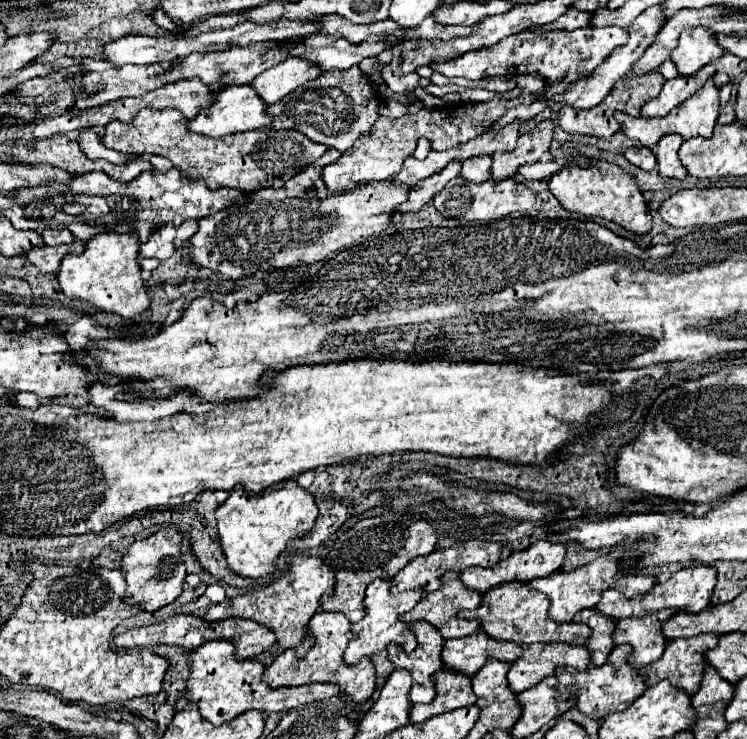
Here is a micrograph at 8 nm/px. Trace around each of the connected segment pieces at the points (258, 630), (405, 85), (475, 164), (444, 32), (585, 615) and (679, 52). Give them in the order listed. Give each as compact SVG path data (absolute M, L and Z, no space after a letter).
M246 619L246 631L242 633L242 637L230 639L230 641L236 645L238 655L242 659L242 657L256 657L264 653L268 647L276 643L276 635L268 627L262 627L260 623Z
M382 67L382 79L386 81L386 85L390 87L392 93L406 93L406 91L412 91L412 89L416 89L418 83L420 83L420 77L418 77L416 73L396 77L390 67Z
M472 157L470 161L464 161L462 165L462 177L468 181L486 181L492 175L492 157Z
M428 17L426 21L422 21L422 25L414 27L414 29L402 29L398 35L410 39L452 39L452 37L466 37L472 33L474 27L460 27L460 25L440 25L434 21L434 17Z
M586 609L586 611L578 613L578 617L574 621L582 621L582 623L590 625L592 635L590 635L590 641L586 645L588 645L588 649L592 653L592 665L604 665L608 661L610 651L616 647L614 639L612 639L616 619L604 617L596 609Z
M696 27L686 29L678 37L678 45L670 53L670 61L676 65L680 75L690 77L710 61L722 57L722 53L724 49L718 45L716 35L710 33L706 27Z

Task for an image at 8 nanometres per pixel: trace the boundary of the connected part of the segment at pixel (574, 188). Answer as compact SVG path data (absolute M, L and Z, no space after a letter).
M592 159L590 167L586 169L580 167L578 163L564 165L562 171L550 177L548 189L562 203L564 209L580 213L584 217L610 219L638 235L648 233L652 227L652 215L648 211L646 201L642 199L642 193L638 193L636 179L622 167L608 163L604 159Z

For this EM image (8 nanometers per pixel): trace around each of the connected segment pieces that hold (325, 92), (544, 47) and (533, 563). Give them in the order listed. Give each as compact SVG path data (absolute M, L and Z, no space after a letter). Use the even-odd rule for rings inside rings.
M350 67L346 71L332 69L324 71L322 77L302 85L292 95L286 95L282 101L270 105L270 115L274 117L272 127L300 131L314 143L324 143L344 153L352 149L354 141L358 141L358 135L370 133L370 127L378 119L378 103L378 93L358 67Z
M588 27L588 29L576 29L576 31L546 31L546 33L532 33L532 31L522 31L514 37L502 39L498 45L492 45L490 49L480 49L480 51L470 51L464 53L456 59L444 61L444 63L432 63L430 67L444 77L466 77L472 81L478 79L488 79L488 77L498 77L498 75L520 75L520 73L536 73L546 79L547 92L546 99L549 99L565 89L565 84L572 83L576 79L590 75L598 65L602 65L610 53L626 45L628 41L628 31L620 27ZM562 73L568 73L559 82L558 77Z
M536 541L528 549L518 551L518 581L532 581L538 577L552 575L560 571L566 555L564 543L550 543L550 541Z

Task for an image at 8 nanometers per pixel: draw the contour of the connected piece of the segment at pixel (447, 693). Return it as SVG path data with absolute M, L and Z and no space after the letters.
M446 667L434 675L436 675L438 693L436 693L434 701L428 705L424 705L424 703L412 705L412 711L410 711L412 723L422 723L434 715L454 711L458 707L474 705L478 699L472 691L472 679L468 675L464 675L464 673L458 675L458 671L452 671Z

